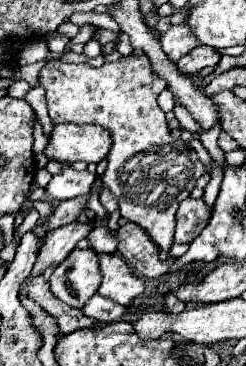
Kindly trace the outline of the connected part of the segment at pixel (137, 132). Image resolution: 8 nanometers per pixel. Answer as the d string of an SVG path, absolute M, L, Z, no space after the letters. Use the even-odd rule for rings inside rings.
M145 54L121 56L117 62L105 62L99 68L47 62L39 72L39 82L45 88L53 124L91 122L111 132L113 146L107 156L109 166L101 176L103 186L115 194L121 216L141 226L159 248L159 258L167 260L173 244L175 212L189 198L195 182L207 174L205 166L197 164L197 152L181 138L173 140L165 124L157 124L165 122L165 112L159 108L157 96L167 88L167 82L153 74Z

